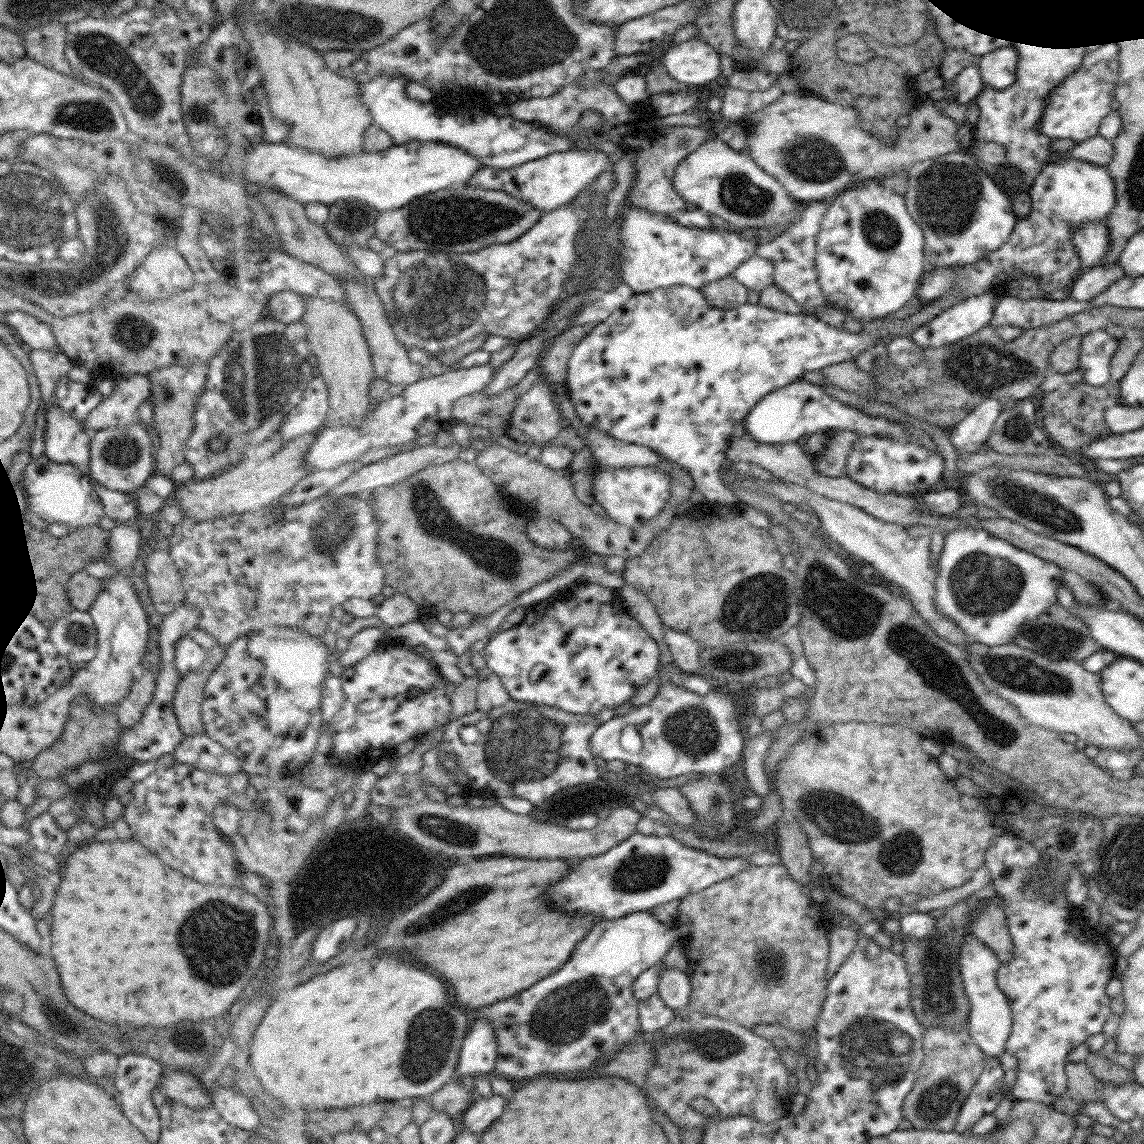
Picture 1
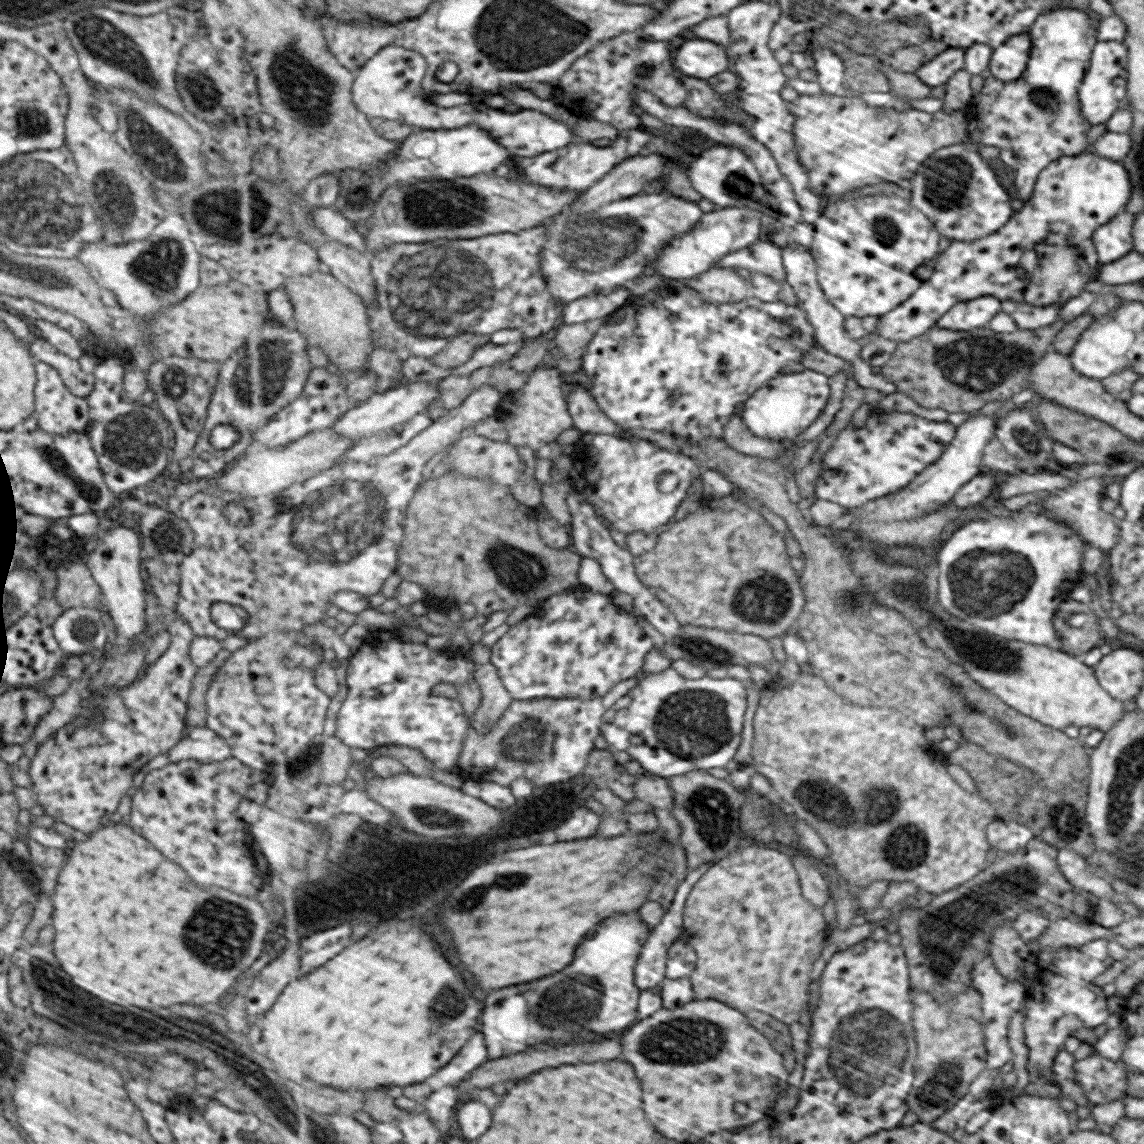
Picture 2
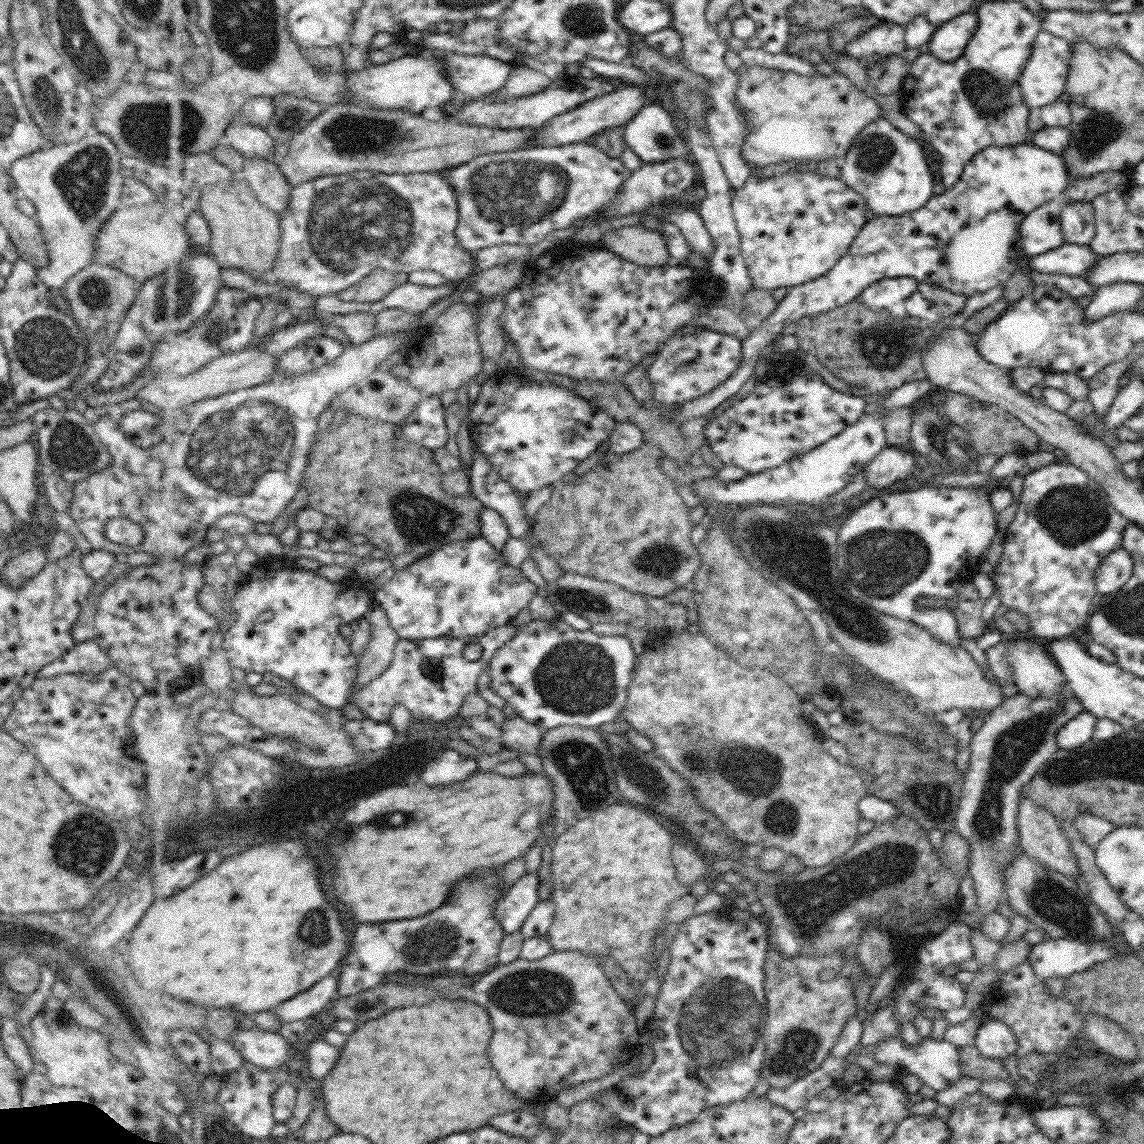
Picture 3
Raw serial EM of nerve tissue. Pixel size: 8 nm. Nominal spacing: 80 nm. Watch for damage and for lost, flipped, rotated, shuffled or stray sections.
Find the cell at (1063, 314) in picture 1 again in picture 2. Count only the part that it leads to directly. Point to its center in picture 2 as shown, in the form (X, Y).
(1027, 318)

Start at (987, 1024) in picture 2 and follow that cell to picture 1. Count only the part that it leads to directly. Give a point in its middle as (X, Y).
(990, 1022)

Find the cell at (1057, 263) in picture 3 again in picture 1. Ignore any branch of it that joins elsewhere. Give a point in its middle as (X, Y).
(1085, 287)

